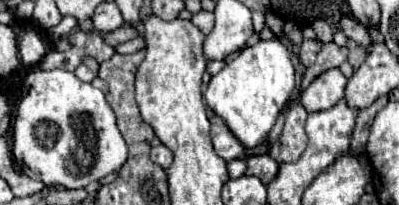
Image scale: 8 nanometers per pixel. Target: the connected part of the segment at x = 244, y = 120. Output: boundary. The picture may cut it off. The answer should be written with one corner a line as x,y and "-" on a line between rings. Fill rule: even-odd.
279,39
257,41
245,47
217,75
211,77
205,91
207,105
227,123
245,147
259,145
273,129
283,105
295,89
295,67
287,47

